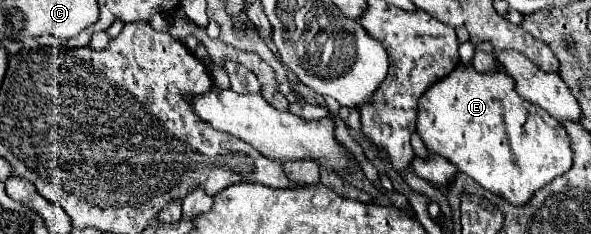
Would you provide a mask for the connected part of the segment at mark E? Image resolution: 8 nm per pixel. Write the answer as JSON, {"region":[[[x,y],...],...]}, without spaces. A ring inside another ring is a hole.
{"region":[[[472,65],[456,67],[442,83],[430,87],[426,97],[420,99],[416,131],[430,153],[446,157],[458,167],[458,171],[470,175],[478,185],[490,193],[510,201],[512,205],[524,205],[530,197],[552,179],[564,175],[572,167],[574,151],[570,137],[556,119],[550,119],[546,111],[534,107],[530,101],[516,93],[514,79],[504,71],[478,73]]]}

